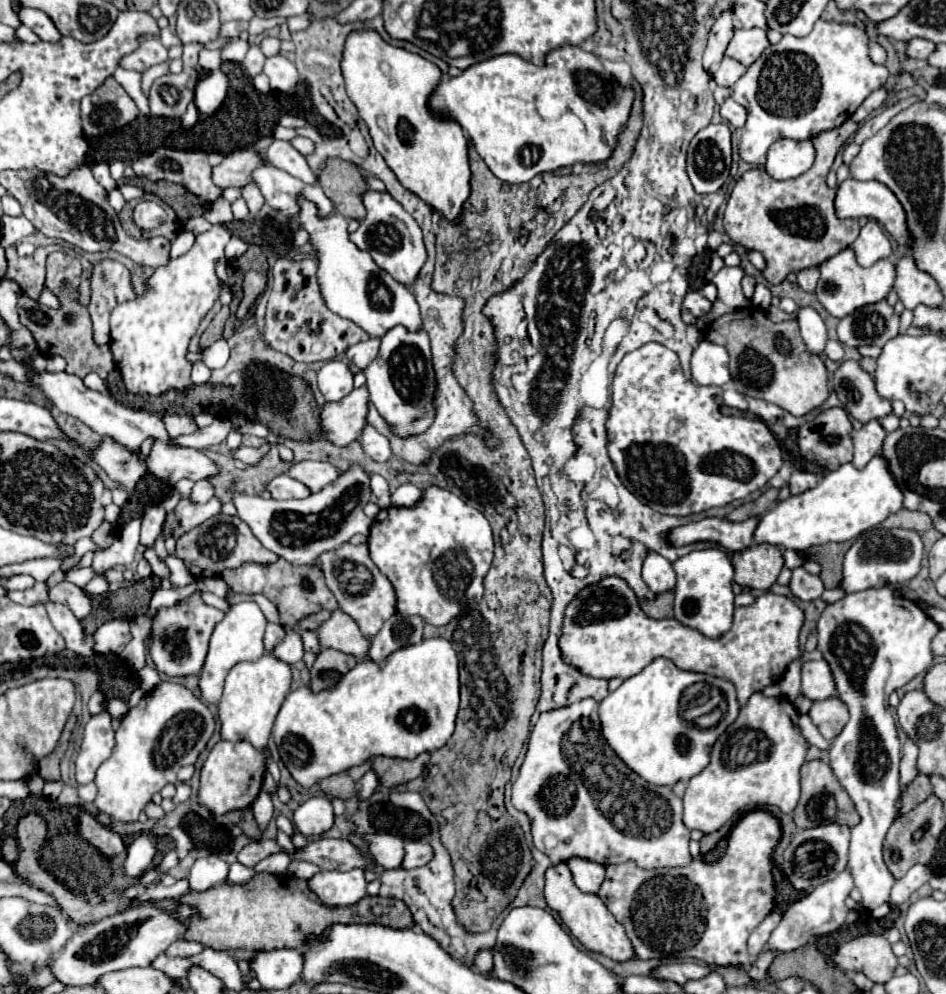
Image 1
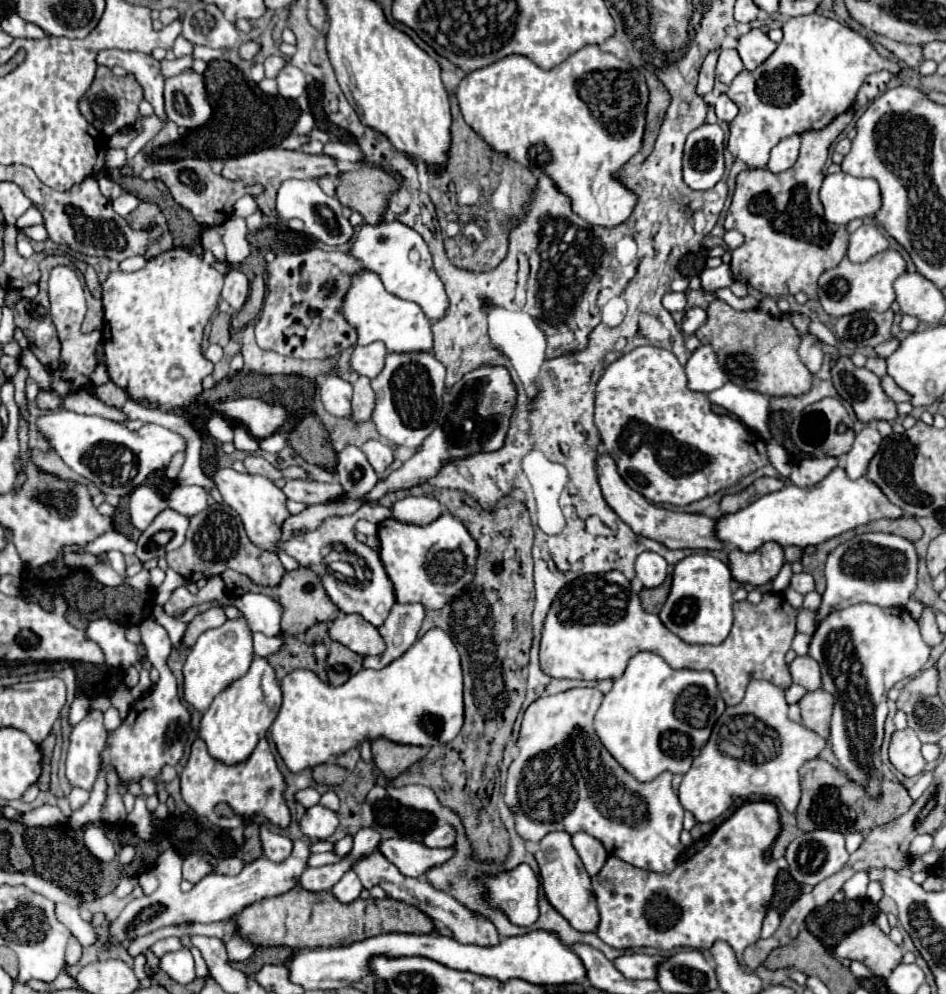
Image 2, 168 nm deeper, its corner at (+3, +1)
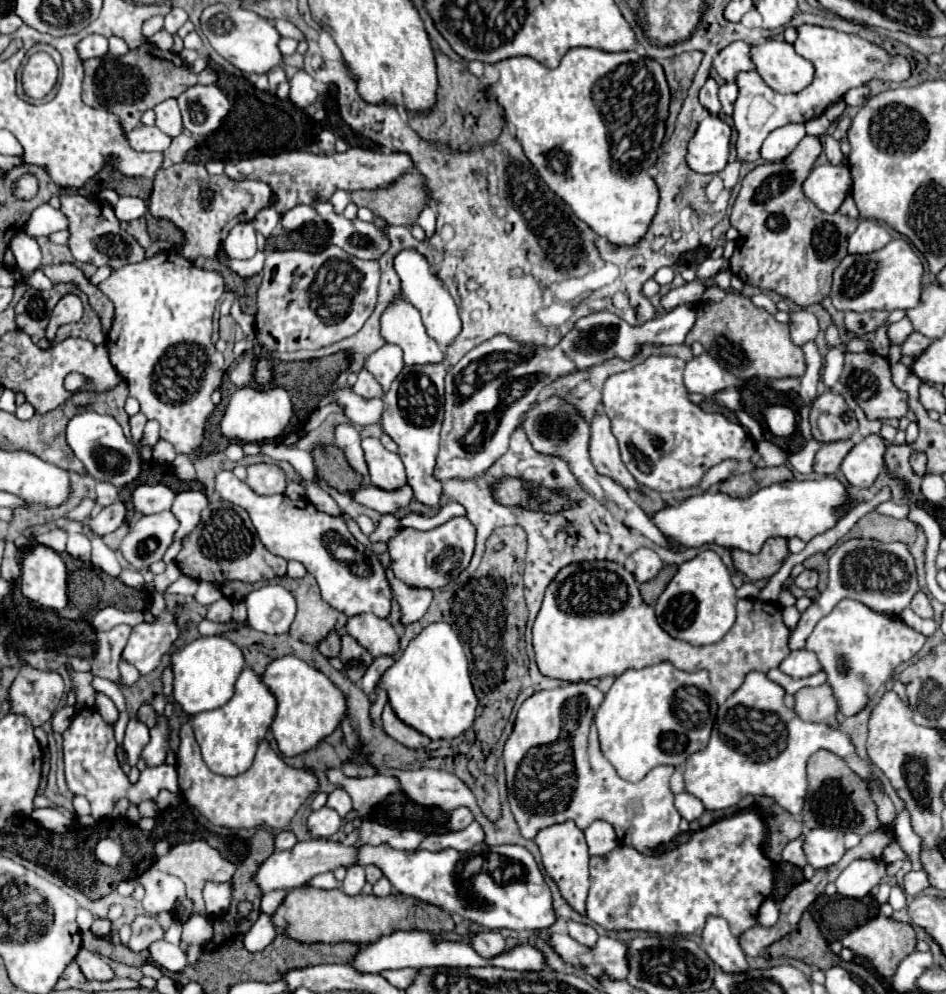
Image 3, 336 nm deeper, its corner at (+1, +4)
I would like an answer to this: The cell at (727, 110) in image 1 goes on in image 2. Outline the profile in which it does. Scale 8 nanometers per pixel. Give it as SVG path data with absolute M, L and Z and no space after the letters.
M720 94L716 100L716 116L724 122L732 122L736 114L738 114L738 106L726 94Z

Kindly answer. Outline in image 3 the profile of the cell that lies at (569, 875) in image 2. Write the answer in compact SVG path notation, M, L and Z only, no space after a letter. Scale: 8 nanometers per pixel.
M564 821L558 825L550 825L546 829L540 829L534 837L536 845L540 847L542 861L546 867L546 873L558 883L562 897L578 911L586 913L586 895L588 895L588 845L584 839L584 833L574 825L574 821Z

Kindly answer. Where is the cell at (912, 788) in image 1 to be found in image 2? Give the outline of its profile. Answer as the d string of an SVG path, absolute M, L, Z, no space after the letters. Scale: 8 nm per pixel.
M814 758L808 760L800 768L800 780L802 780L802 800L796 808L796 822L802 832L810 832L816 828L828 828L836 832L868 832L876 826L884 826L896 818L900 818L904 812L910 810L912 806L912 796L908 790L896 782L896 780L886 780L882 784L882 798L878 802L872 802L864 796L864 790L850 782L840 770L836 770L832 764Z

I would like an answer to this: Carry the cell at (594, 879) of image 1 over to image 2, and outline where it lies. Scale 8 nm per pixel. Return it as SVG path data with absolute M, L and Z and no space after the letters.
M586 832L574 834L572 836L572 846L574 846L576 854L580 856L580 860L582 860L584 868L590 876L596 876L596 872L600 872L600 868L608 860L608 852L604 850L604 846Z

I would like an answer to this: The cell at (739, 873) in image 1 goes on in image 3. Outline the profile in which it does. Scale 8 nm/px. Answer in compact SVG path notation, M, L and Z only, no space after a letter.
M748 809L694 831L686 843L680 843L678 847L664 851L662 855L644 855L630 845L618 845L610 853L590 859L590 891L586 899L586 915L606 931L634 929L666 935L700 935L706 917L720 915L728 921L732 933L738 937L758 923L758 907L772 893L774 865L762 853L764 837L764 821L756 811Z

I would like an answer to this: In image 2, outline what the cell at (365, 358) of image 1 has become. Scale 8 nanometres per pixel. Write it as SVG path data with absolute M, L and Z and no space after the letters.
M372 342L368 346L356 346L350 356L350 366L354 372L366 378L374 378L384 366L386 346L382 342Z

